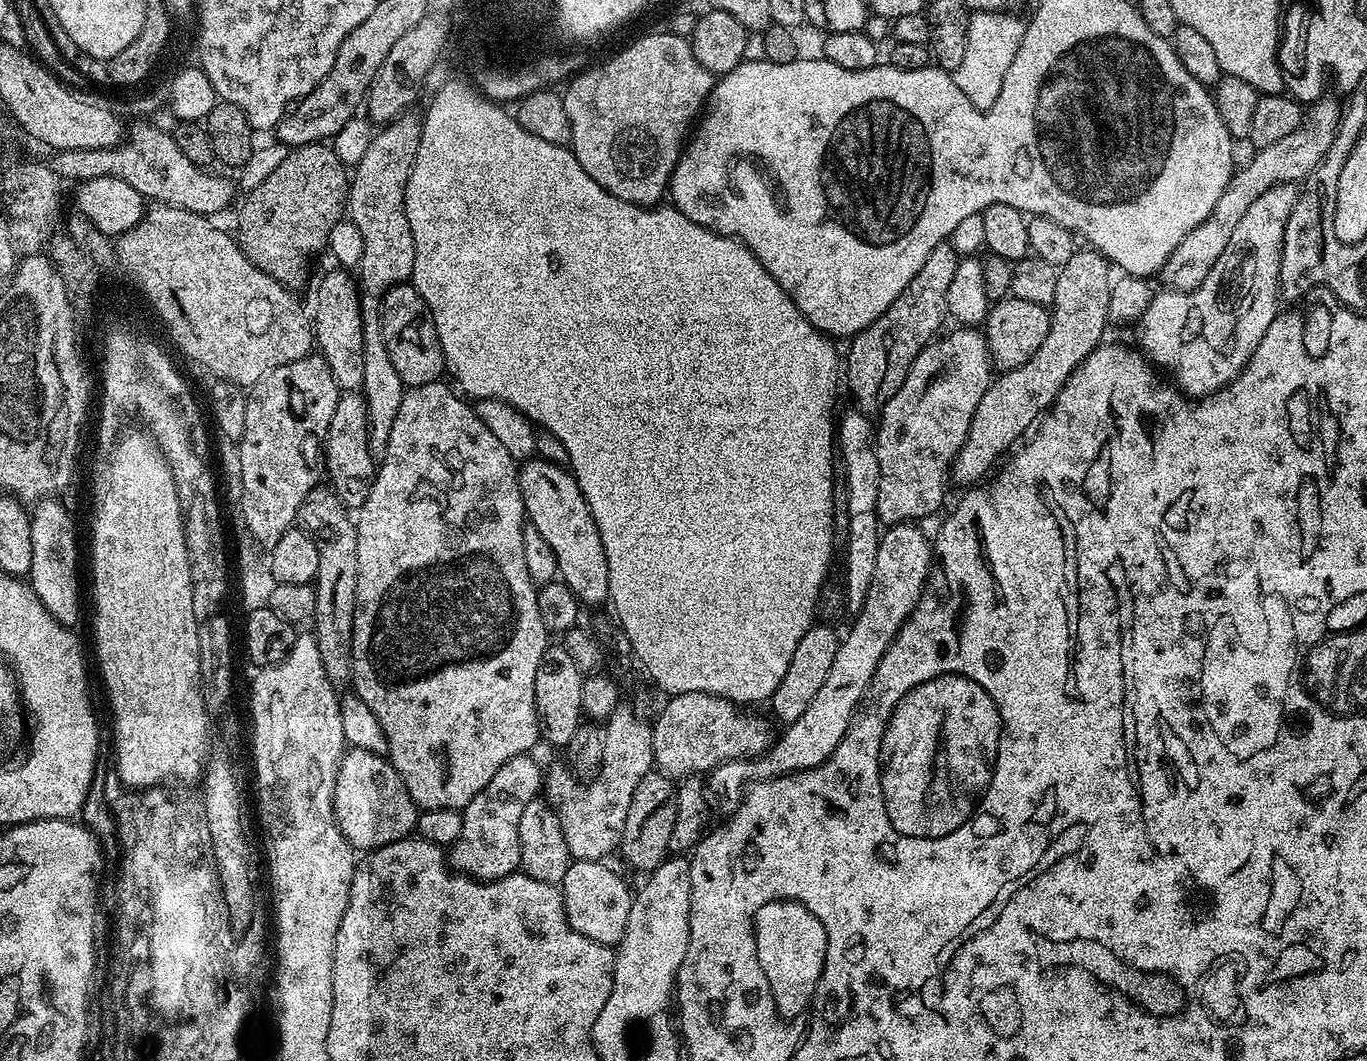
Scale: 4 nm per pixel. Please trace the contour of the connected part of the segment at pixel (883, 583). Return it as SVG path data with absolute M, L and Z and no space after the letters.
M912 522L891 525L881 535L869 593L860 612L852 620L852 629L842 636L834 654L834 666L830 666L830 674L826 674L826 682L822 682L810 706L802 710L793 724L783 729L781 736L779 733L775 737L772 747L764 755L728 760L707 773L707 787L716 791L724 814L731 814L740 807L746 789L757 780L771 780L792 772L804 772L807 768L817 768L823 760L830 758L830 754L834 754L874 678L874 670L878 670L878 662L882 662L882 654L886 654L898 630L908 621L908 615L920 601L928 582L933 551L929 537L927 540L920 526Z

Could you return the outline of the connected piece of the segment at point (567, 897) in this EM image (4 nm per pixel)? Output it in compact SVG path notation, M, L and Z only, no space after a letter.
M573 860L566 870L566 878L562 885L564 893L564 909L566 918L578 934L590 938L599 944L609 946L619 945L622 934L626 930L626 918L630 918L630 906L634 895L633 889L628 889L628 884L612 868L607 868L607 863L598 860Z

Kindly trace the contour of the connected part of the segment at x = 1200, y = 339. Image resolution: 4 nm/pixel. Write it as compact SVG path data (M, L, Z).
M1290 184L1266 190L1242 214L1242 222L1234 226L1230 242L1212 263L1202 286L1193 292L1157 291L1141 314L1139 347L1157 369L1169 372L1175 387L1185 396L1203 398L1225 388L1244 369L1258 342L1262 342L1262 334L1274 322L1282 238L1297 195Z

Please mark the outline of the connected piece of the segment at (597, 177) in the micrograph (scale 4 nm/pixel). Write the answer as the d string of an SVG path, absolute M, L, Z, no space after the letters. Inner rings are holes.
M671 30L640 36L605 64L589 67L567 81L568 89L563 89L562 95L570 118L572 153L578 158L582 170L586 170L598 186L614 194L614 198L622 198L622 202L636 204L639 208L659 205L663 201L660 199L663 196L665 199L669 191L672 172L686 147L690 129L712 94L713 83L714 76L698 62L685 37Z

